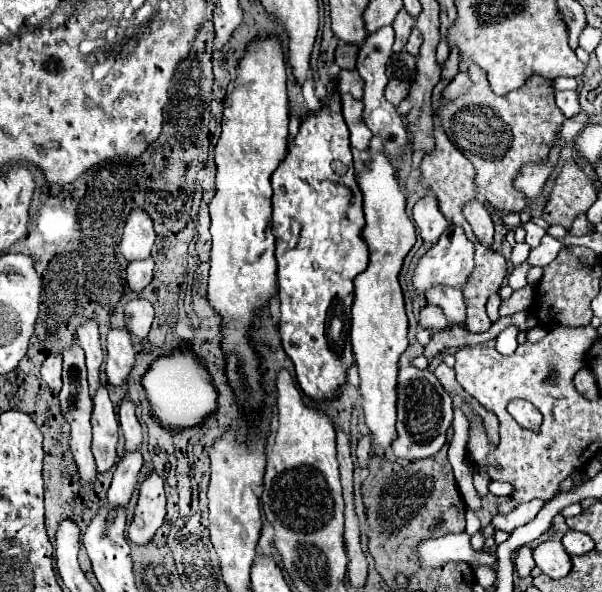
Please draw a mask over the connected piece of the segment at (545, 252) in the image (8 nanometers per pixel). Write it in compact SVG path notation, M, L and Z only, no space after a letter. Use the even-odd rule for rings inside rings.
M544 236L542 242L540 242L540 246L530 248L528 264L530 264L530 266L540 266L540 268L544 268L544 266L548 266L548 264L558 256L560 250L562 250L562 244L560 244L556 238Z

